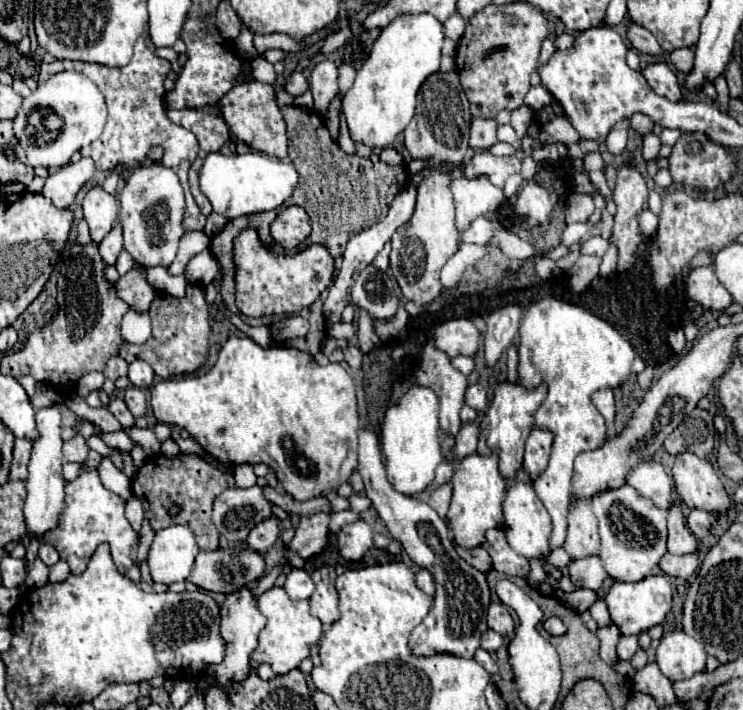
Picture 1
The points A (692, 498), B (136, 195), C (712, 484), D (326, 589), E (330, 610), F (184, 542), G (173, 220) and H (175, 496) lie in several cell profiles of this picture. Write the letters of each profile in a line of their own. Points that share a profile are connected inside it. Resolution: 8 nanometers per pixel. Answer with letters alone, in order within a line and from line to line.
A C
B G
D E
F
H

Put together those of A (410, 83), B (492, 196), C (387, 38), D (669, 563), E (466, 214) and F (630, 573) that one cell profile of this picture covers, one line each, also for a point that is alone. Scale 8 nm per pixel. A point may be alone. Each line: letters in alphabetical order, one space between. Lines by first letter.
A C
B E
D
F

